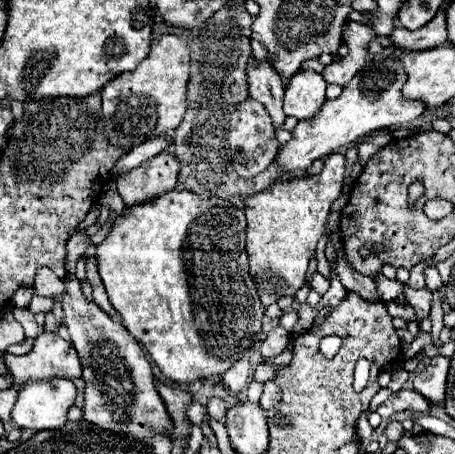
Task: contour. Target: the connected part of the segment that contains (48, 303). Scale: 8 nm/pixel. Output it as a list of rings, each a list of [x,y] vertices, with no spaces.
[[[35,294],[33,300],[31,300],[31,304],[29,304],[27,308],[29,308],[33,314],[35,314],[35,312],[51,312],[51,308],[53,308],[53,298],[45,298],[45,296]]]

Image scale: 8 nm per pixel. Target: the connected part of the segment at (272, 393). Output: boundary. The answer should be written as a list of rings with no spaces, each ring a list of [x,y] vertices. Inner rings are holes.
[[[269,380],[269,382],[265,382],[265,390],[263,390],[263,396],[261,396],[261,408],[263,410],[269,410],[269,408],[273,408],[277,402],[281,400],[281,390],[279,390],[279,386],[273,382],[273,380]]]

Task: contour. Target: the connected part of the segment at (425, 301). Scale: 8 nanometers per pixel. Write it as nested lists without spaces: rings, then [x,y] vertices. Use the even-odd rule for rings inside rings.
[[[403,284],[403,294],[405,294],[409,306],[415,310],[415,316],[419,320],[429,316],[429,310],[431,310],[431,290],[427,290],[427,288],[415,290],[409,284]]]

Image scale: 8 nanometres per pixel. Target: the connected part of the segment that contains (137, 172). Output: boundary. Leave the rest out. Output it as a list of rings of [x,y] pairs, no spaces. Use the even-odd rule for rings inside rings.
[[[161,152],[155,158],[139,164],[137,168],[117,178],[117,190],[125,202],[125,208],[145,204],[161,194],[167,194],[177,186],[179,162],[171,152]]]

